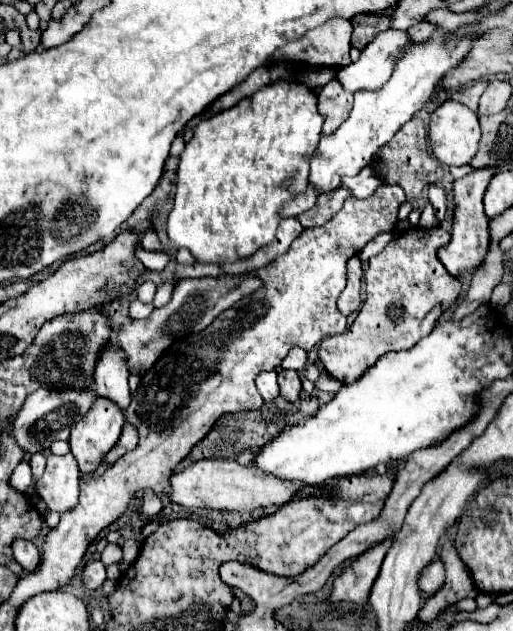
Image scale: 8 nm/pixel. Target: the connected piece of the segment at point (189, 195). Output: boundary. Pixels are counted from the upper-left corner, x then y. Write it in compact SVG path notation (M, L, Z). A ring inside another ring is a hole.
M271 82L253 96L239 100L233 108L221 110L203 118L193 132L191 142L179 158L175 206L167 220L167 232L175 248L187 248L199 264L207 262L235 262L248 258L275 238L281 222L279 208L283 202L299 196L307 188L309 158L315 152L321 136L323 116L317 110L317 96L305 84ZM297 174L291 188L279 188L281 182Z

